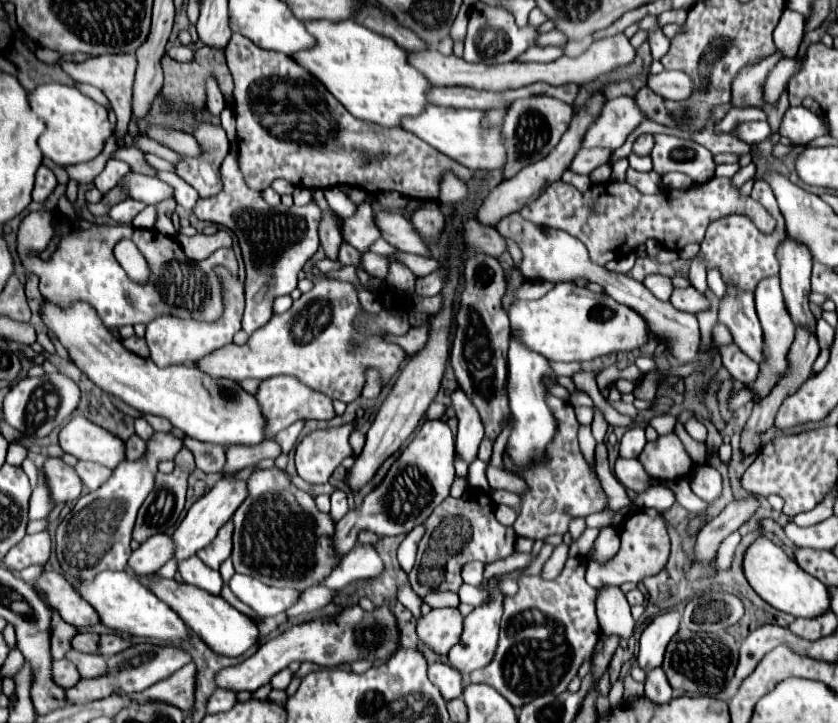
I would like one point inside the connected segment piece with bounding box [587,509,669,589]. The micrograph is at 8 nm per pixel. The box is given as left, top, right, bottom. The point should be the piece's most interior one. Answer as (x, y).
(644, 550)

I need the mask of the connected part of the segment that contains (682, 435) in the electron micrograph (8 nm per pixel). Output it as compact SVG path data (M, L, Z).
M677 422L674 428L675 434L682 441L686 451L693 459L695 465L703 465L706 461L706 445L694 440L686 431L684 426Z

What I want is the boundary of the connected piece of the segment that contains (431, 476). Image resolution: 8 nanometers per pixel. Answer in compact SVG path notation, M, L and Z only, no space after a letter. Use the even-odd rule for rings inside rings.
M441 419L425 421L415 437L407 443L399 459L391 465L383 481L365 495L363 503L337 523L337 535L341 551L355 547L355 537L361 531L373 531L377 535L407 535L413 527L425 523L433 509L449 497L449 489L455 481L455 439L449 425Z

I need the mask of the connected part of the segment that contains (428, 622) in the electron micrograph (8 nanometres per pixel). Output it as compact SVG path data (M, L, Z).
M431 609L431 613L423 615L417 623L417 637L441 657L459 643L461 631L463 617L459 609Z

